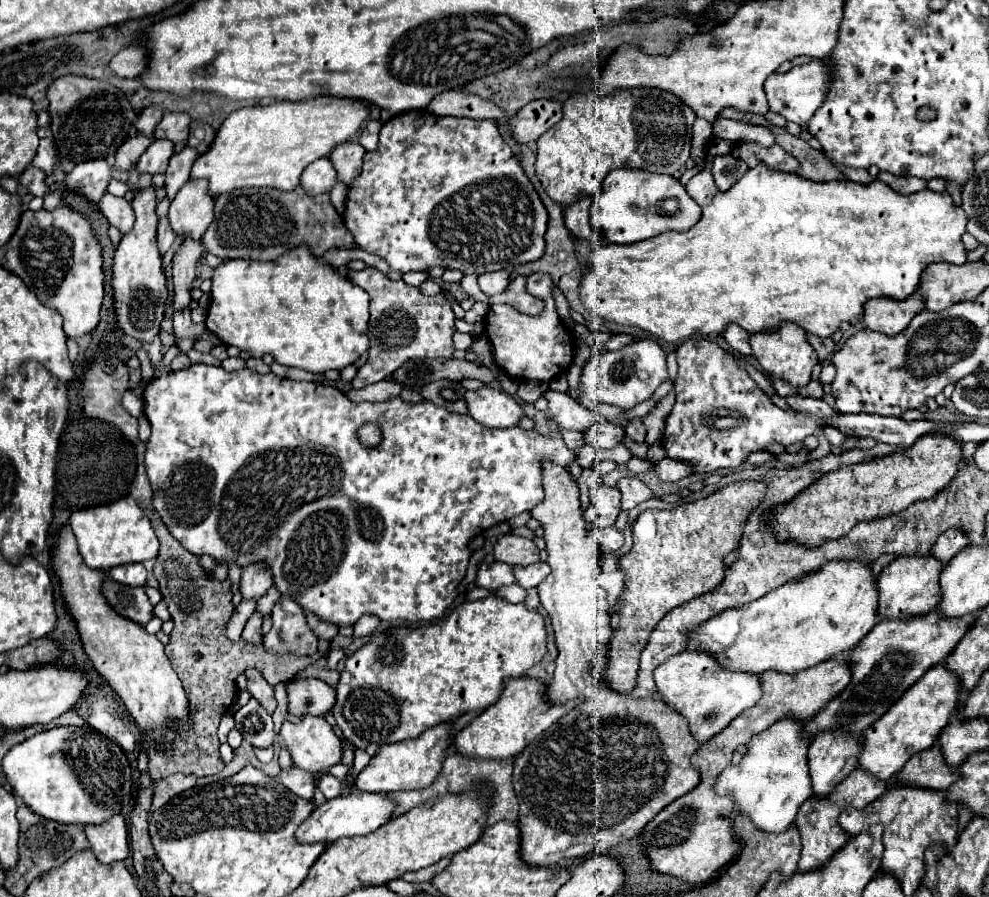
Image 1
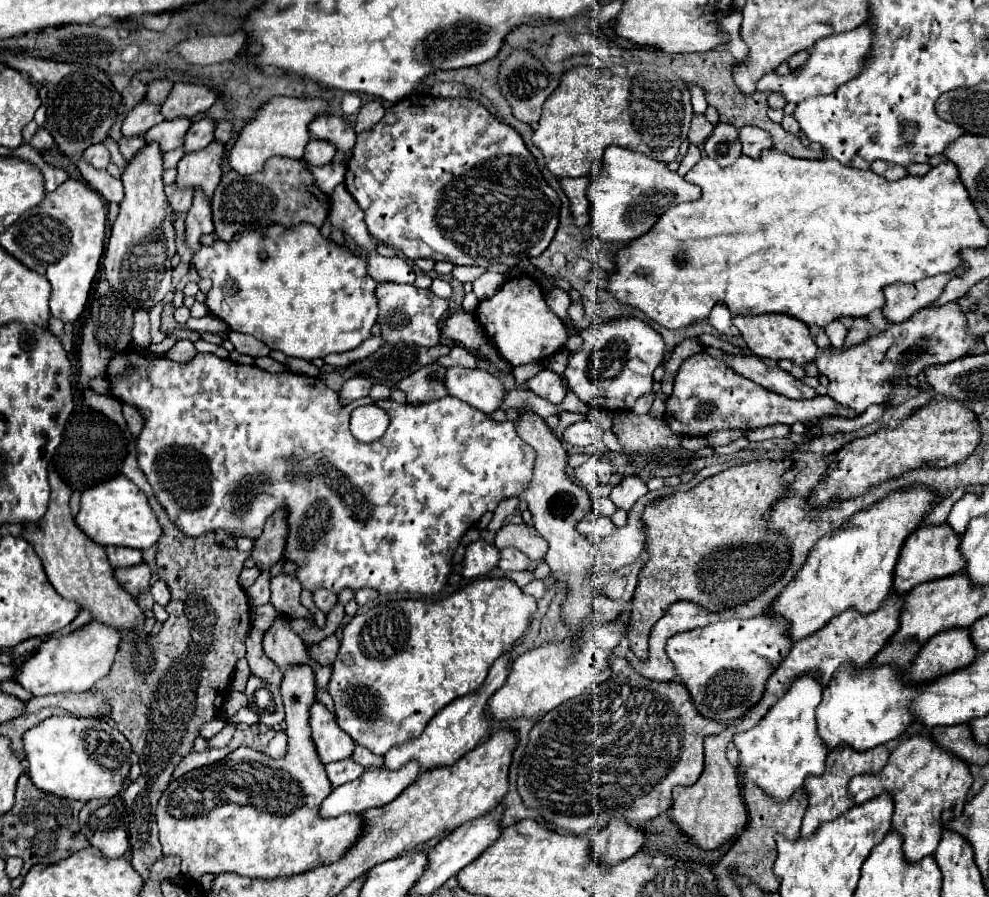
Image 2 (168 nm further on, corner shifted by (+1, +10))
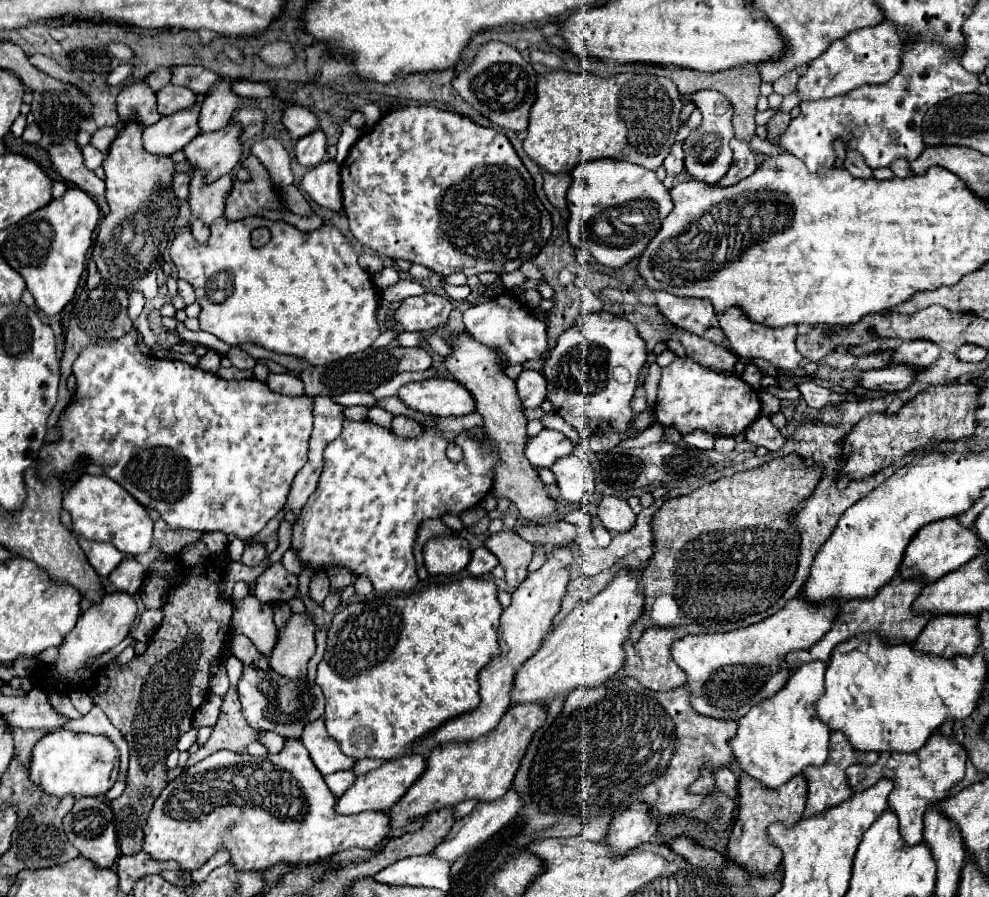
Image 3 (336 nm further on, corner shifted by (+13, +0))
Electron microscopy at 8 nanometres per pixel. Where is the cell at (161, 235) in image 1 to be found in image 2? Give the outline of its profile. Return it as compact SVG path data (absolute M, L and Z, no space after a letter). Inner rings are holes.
M170 184L170 186L166 186L166 196L168 196L168 202L174 212L186 212L192 204L194 190L192 188L176 188L174 184Z

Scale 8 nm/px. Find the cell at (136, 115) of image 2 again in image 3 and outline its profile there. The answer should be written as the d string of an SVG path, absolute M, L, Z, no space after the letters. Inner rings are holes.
M132 82L118 94L118 116L122 122L138 122L140 126L150 126L160 120L156 110L156 94L144 86L144 82Z

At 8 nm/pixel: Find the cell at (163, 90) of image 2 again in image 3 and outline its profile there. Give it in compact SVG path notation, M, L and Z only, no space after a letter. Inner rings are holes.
M156 68L156 70L146 78L146 84L148 84L154 92L162 90L168 82L170 82L170 68Z

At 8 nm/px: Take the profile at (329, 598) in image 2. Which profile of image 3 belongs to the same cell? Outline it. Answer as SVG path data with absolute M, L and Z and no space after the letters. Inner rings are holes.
M316 572L312 576L312 582L310 582L310 598L316 602L316 604L322 604L324 598L328 596L330 592L330 580L324 572Z

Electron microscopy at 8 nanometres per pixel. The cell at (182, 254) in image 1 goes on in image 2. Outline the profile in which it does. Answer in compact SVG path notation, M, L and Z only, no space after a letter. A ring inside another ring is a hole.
M194 192L194 202L192 202L192 206L188 210L188 218L186 218L186 244L192 250L200 248L202 234L214 232L210 206L212 206L210 198L206 198L202 192Z

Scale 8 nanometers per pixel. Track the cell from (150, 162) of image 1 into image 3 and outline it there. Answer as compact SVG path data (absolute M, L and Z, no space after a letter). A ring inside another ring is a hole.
M192 106L192 110L182 110L180 114L170 114L168 118L160 118L156 124L144 128L144 148L150 154L162 154L162 156L170 156L170 154L182 150L192 138L198 136L198 130L196 130L198 114L200 114L200 106Z

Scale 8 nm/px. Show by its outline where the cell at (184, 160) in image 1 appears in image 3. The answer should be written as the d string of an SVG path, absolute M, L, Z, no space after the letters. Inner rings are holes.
M228 80L214 84L200 110L200 120L198 120L200 134L208 134L208 132L226 128L236 106L238 106L238 96L230 90Z

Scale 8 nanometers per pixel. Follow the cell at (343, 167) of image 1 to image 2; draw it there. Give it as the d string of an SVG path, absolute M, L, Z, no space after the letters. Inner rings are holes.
M336 114L318 116L318 120L310 122L308 130L310 130L310 138L328 140L338 150L344 150L348 154L352 152L354 142L356 142L356 132L350 126L350 122L346 122L342 116L336 116Z

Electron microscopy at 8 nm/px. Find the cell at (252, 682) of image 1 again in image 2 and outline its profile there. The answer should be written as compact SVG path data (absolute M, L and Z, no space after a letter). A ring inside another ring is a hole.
M256 628L250 630L250 636L246 640L246 660L252 668L252 674L264 678L268 684L280 684L282 672L264 654L264 650L262 650L262 632L256 630Z

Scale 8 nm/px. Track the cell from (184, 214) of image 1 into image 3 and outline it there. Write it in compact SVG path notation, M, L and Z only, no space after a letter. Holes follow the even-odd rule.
M226 126L216 134L196 136L188 146L184 146L184 154L192 166L192 172L202 170L208 184L228 174L238 164L242 154L238 134L238 126Z

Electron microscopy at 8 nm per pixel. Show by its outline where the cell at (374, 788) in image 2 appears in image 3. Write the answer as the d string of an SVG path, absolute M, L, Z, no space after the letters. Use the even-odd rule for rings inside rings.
M406 754L406 756L398 756L390 762L384 762L380 768L360 774L356 778L356 782L342 796L336 798L334 812L336 814L386 812L392 808L392 804L396 800L400 800L406 794L406 790L416 782L416 778L424 772L424 768L426 768L426 760L424 760L424 756L418 756L418 754Z

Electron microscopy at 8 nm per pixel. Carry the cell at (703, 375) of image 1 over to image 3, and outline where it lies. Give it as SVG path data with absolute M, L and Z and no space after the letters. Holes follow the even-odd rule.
M676 358L670 366L662 368L654 414L660 424L676 428L680 434L706 430L714 436L738 436L758 420L762 404L758 392L738 376L724 378L696 366L690 358Z

